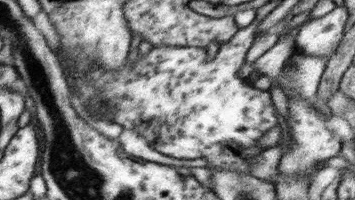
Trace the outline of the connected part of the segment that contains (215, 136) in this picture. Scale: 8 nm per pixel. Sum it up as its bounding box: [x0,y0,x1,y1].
[87,19,279,174]

